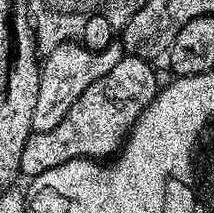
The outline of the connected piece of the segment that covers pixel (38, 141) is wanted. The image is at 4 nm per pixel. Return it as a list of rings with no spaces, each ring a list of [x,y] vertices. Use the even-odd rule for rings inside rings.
[[[125,54],[110,74],[102,74],[98,82],[82,90],[78,102],[66,110],[66,118],[62,118],[54,130],[33,132],[22,150],[21,177],[34,178],[46,174],[46,170],[54,170],[54,166],[62,166],[62,162],[71,160],[103,161],[115,157],[140,115],[156,97],[156,72],[148,64],[151,63],[143,56]]]

